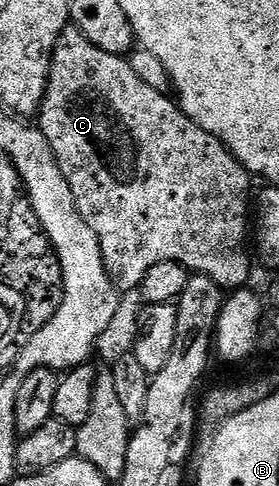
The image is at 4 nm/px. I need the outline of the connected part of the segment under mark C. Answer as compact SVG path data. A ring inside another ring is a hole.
M68 25L61 33L58 35L58 40L54 46L54 57L52 59L52 65L50 66L50 80L46 86L46 96L42 102L42 109L38 112L36 116L37 126L44 133L44 137L48 141L48 145L52 149L52 153L56 157L56 161L60 165L60 169L64 173L64 177L68 181L70 186L70 192L72 197L76 201L76 209L80 213L80 217L84 217L84 221L88 221L88 225L92 229L92 233L96 233L96 237L100 241L100 249L102 250L102 256L104 257L104 265L106 266L106 272L110 278L111 283L114 284L115 288L119 292L125 293L125 291L137 292L142 286L144 281L144 273L148 273L148 269L152 269L152 265L160 265L160 261L176 261L181 265L181 267L186 268L187 272L193 273L195 275L207 275L212 277L212 281L216 281L216 285L220 285L223 289L242 289L247 286L246 283L250 279L250 255L252 259L252 251L246 248L246 234L251 234L252 219L250 219L246 214L251 214L252 211L252 195L250 199L250 182L252 182L252 176L249 171L247 171L245 165L239 159L230 152L229 149L225 147L220 140L217 139L212 133L208 133L199 123L192 121L188 118L184 112L182 112L181 107L178 106L177 102L167 92L157 91L152 89L152 85L146 85L144 81L136 75L136 69L132 69L129 58L123 57L121 55L113 55L112 53L104 53L104 49L100 49L96 45L92 45L92 41L88 41L88 37L84 37L84 33L79 29L79 27Z

